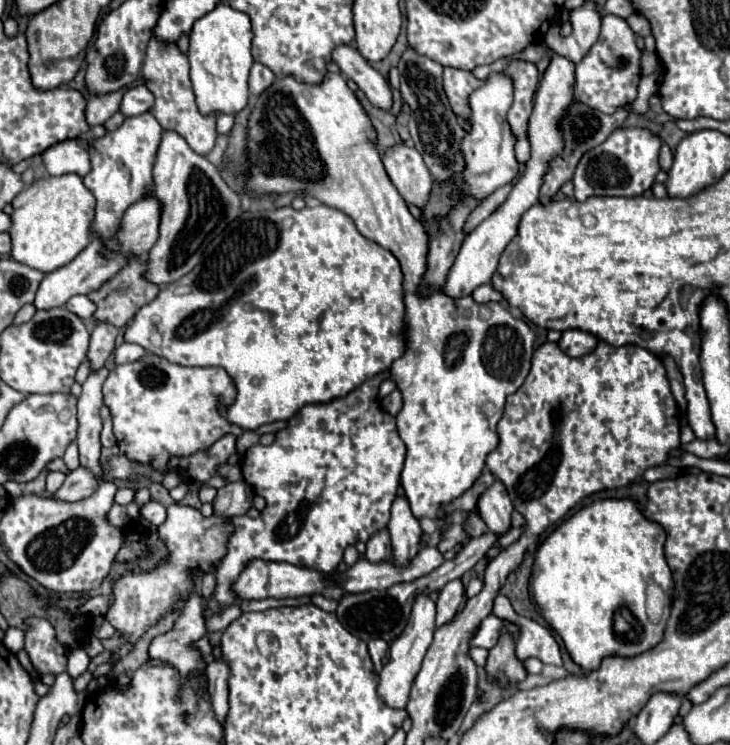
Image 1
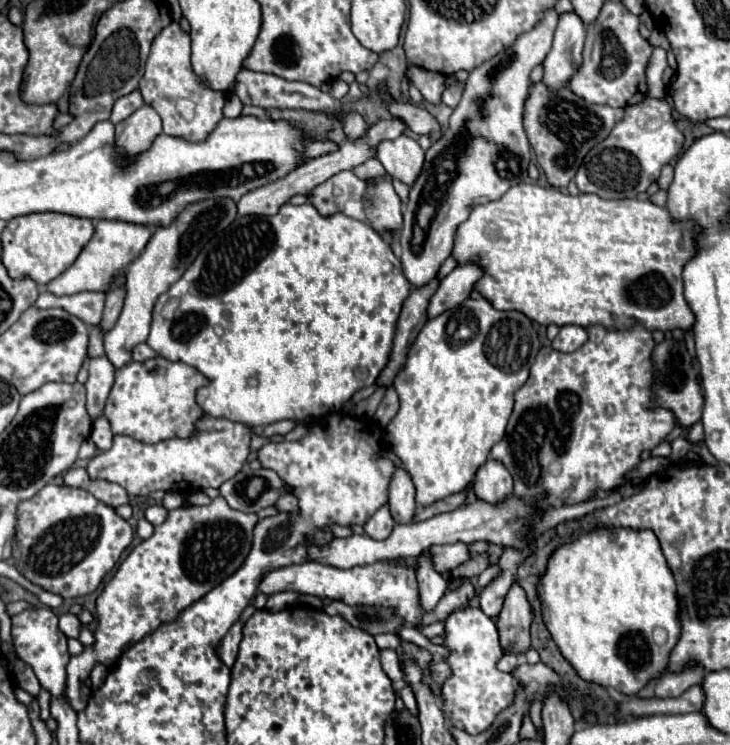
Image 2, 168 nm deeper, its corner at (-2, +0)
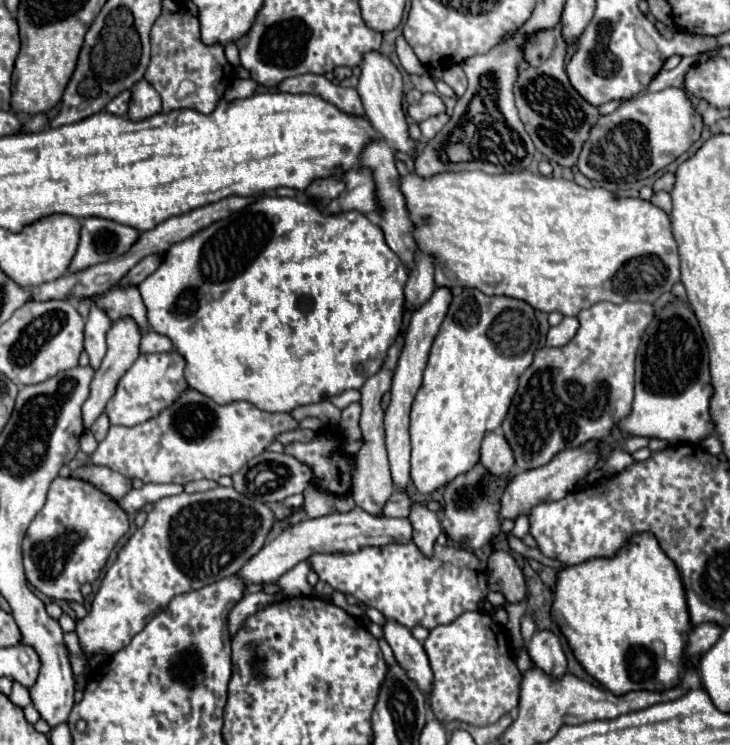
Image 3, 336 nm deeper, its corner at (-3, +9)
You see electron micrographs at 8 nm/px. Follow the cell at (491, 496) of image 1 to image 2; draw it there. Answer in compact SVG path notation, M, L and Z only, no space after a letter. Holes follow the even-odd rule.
M489 459L479 467L473 491L481 501L503 501L503 497L513 493L513 479L499 461Z

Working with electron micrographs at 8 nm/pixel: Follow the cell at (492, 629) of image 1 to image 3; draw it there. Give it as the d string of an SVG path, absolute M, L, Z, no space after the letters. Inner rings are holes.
M464 612L454 622L432 628L424 642L424 650L434 672L428 708L436 720L488 726L518 706L522 674L514 662L514 652L504 628L488 614Z

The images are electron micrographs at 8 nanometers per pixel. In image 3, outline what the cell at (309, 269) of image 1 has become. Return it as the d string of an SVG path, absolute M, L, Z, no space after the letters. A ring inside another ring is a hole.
M258 196L256 202L248 204L230 218L210 224L208 228L196 232L196 236L190 236L188 240L182 240L180 244L172 244L160 268L152 276L148 276L138 288L148 308L148 322L152 330L168 336L174 342L176 350L184 356L184 376L190 388L198 390L200 394L212 398L218 404L248 400L256 408L266 412L292 412L296 406L322 402L326 396L336 396L350 388L362 388L362 384L370 376L380 372L386 352L400 332L406 280L408 272L402 260L388 248L382 230L376 224L372 224L364 214L352 210L336 216L324 216L310 202L300 202L296 198Z

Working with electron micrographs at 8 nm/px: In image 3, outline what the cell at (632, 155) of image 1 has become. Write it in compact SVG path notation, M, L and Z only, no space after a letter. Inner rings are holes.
M682 88L644 92L638 98L624 100L612 114L602 116L592 126L576 166L590 180L632 184L656 174L680 158L700 138L702 128L702 114L694 110Z

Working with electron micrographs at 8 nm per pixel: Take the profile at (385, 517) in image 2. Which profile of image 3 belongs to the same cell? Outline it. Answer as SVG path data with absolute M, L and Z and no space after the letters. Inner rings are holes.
M396 338L394 346L388 350L388 356L386 356L386 362L384 362L382 370L378 374L374 374L372 378L368 378L366 384L360 388L360 392L362 392L362 400L360 400L360 404L362 404L362 418L360 418L360 430L362 430L362 438L360 440L362 440L362 446L356 452L350 494L354 496L354 502L362 510L372 514L372 516L380 514L384 502L394 492L394 484L392 484L392 476L390 476L390 464L388 464L388 454L386 454L386 446L384 446L384 410L380 408L380 400L390 390L392 372L396 368L402 344L404 344L404 340Z

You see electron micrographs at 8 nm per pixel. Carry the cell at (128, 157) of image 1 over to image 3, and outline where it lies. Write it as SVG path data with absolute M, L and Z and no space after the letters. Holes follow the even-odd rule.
M138 80L132 86L132 100L130 100L128 116L132 120L144 120L148 116L154 116L160 110L162 110L160 94L146 80Z

